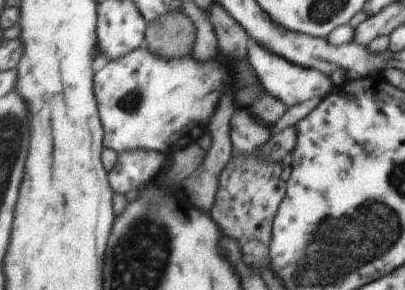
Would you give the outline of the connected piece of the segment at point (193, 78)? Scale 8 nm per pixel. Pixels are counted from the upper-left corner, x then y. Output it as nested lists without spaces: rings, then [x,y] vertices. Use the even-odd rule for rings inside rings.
[[[150,47],[137,48],[119,59],[100,65],[96,74],[96,94],[102,114],[102,124],[106,126],[106,146],[119,153],[132,149],[147,151],[159,150],[165,154],[174,154],[183,146],[196,143],[206,132],[213,114],[217,112],[221,98],[230,86],[234,86],[232,74],[228,72],[230,64],[222,64],[217,59],[203,61],[192,53],[175,59],[162,58]]]

